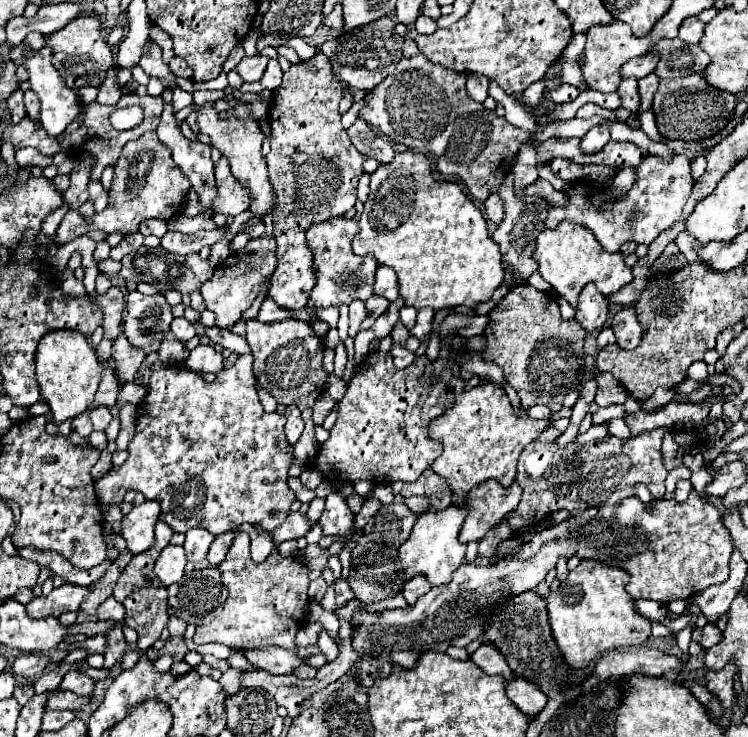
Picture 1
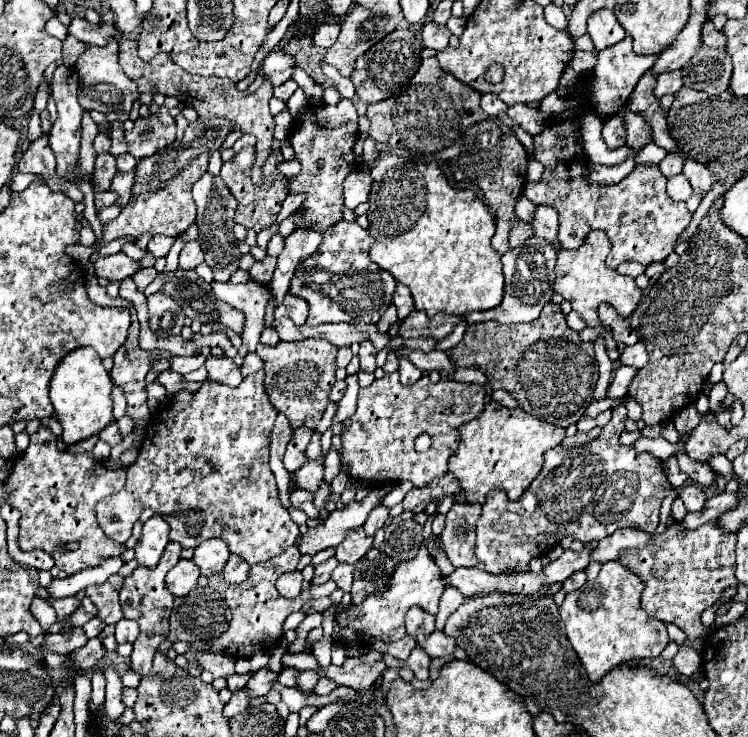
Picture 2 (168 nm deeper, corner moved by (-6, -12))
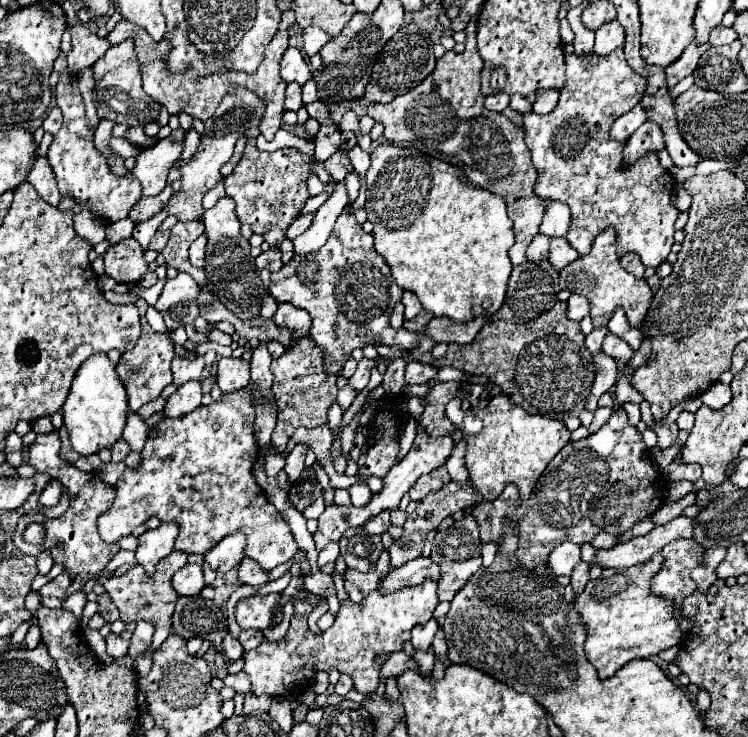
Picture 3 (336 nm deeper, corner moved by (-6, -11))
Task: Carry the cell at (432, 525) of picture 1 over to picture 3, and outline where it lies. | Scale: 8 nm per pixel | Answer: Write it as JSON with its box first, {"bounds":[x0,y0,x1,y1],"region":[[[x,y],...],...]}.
{"bounds":[243,579,437,695],"region":[[[427,579],[417,587],[407,587],[389,595],[373,591],[359,605],[351,603],[349,599],[341,601],[333,627],[319,635],[309,629],[307,615],[293,615],[291,627],[281,641],[263,641],[257,649],[243,653],[243,671],[251,677],[255,695],[297,695],[309,685],[307,681],[315,677],[315,671],[331,669],[351,675],[355,689],[369,695],[379,685],[381,663],[375,663],[375,659],[403,651],[403,643],[411,639],[411,629],[427,623],[433,617],[437,603],[437,583]]]}

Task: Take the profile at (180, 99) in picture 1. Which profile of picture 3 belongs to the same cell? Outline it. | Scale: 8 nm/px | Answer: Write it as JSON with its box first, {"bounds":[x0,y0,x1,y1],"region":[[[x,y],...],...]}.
{"bounds":[181,128,200,161],"region":[[[194,128],[186,131],[183,140],[184,152],[181,155],[181,159],[183,159],[183,161],[189,161],[189,159],[191,159],[191,155],[195,155],[195,153],[197,153],[199,139],[200,136]]]}

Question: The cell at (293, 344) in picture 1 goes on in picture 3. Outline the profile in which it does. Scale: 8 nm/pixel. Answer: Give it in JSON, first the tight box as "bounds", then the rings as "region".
{"bounds":[271,337,337,453],"region":[[[303,337],[301,343],[287,349],[283,357],[275,359],[271,363],[271,371],[275,375],[273,395],[279,407],[277,427],[273,431],[273,447],[277,449],[277,453],[283,453],[287,447],[287,441],[291,439],[297,427],[315,429],[329,421],[327,409],[335,403],[335,397],[337,397],[337,377],[325,373],[323,353],[309,337]]]}

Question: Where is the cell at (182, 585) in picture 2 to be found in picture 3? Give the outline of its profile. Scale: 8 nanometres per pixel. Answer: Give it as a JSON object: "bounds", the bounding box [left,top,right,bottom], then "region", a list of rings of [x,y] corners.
{"bounds":[173,565,205,597],"region":[[[187,565],[181,571],[177,571],[173,575],[173,587],[179,595],[187,595],[187,597],[199,595],[201,589],[205,587],[201,565]]]}

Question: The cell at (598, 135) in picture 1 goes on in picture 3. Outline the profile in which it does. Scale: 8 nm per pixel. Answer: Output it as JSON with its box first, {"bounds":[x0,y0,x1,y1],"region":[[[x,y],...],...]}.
{"bounds":[611,105,647,141],"region":[[[641,105],[633,107],[631,111],[627,111],[625,115],[621,115],[613,127],[611,127],[611,137],[613,139],[621,139],[621,141],[627,141],[643,123],[647,121],[647,115],[645,115],[645,109]]]}

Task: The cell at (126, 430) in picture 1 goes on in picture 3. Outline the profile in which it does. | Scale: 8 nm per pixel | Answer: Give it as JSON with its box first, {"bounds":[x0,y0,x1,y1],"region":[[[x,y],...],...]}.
{"bounds":[105,291,173,407],"region":[[[107,291],[105,293],[105,299],[113,305],[135,305],[139,311],[141,311],[141,327],[143,327],[143,333],[135,345],[135,349],[127,351],[121,355],[119,363],[117,363],[117,373],[121,377],[121,381],[125,383],[125,389],[127,389],[127,397],[129,397],[129,405],[131,407],[141,407],[153,399],[157,399],[163,389],[173,383],[173,375],[171,375],[171,359],[173,359],[173,341],[169,339],[169,335],[165,333],[157,333],[149,327],[147,319],[145,319],[145,311],[147,311],[147,303],[143,299],[137,299],[135,295],[131,293],[115,293],[115,291]]]}

